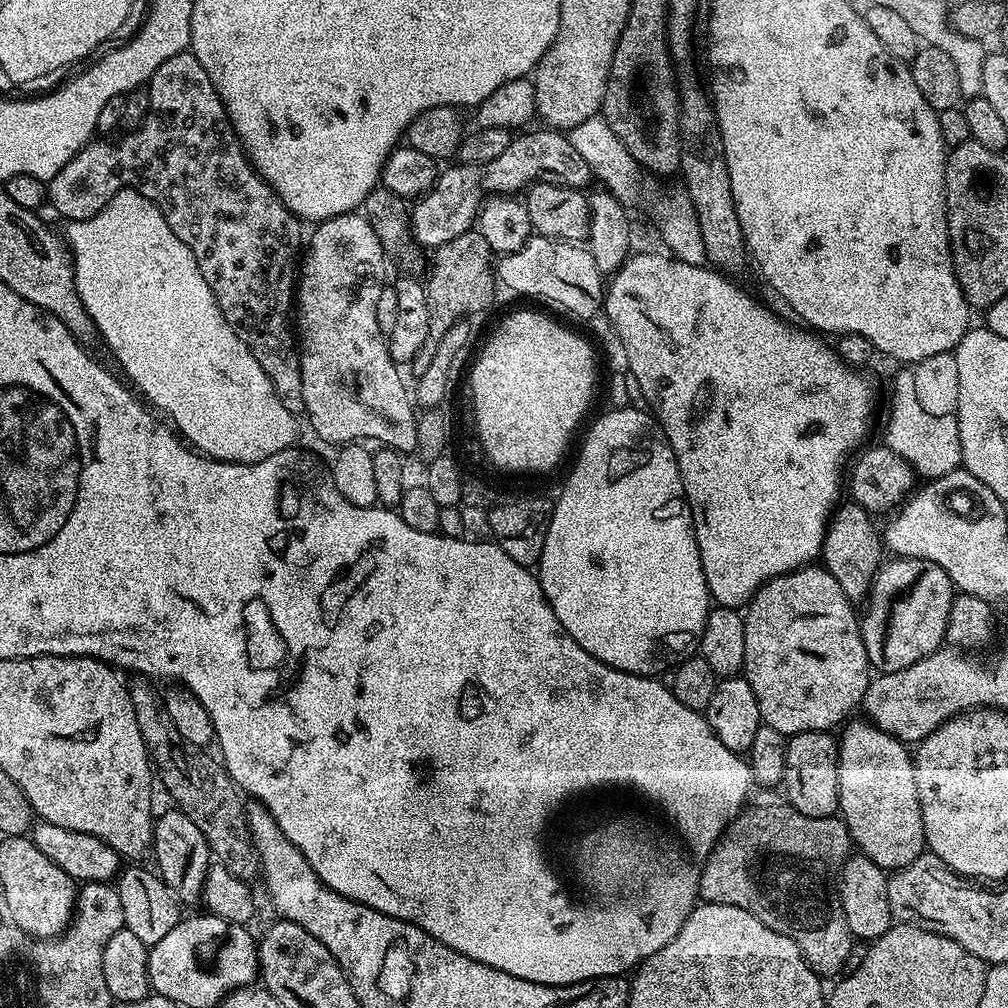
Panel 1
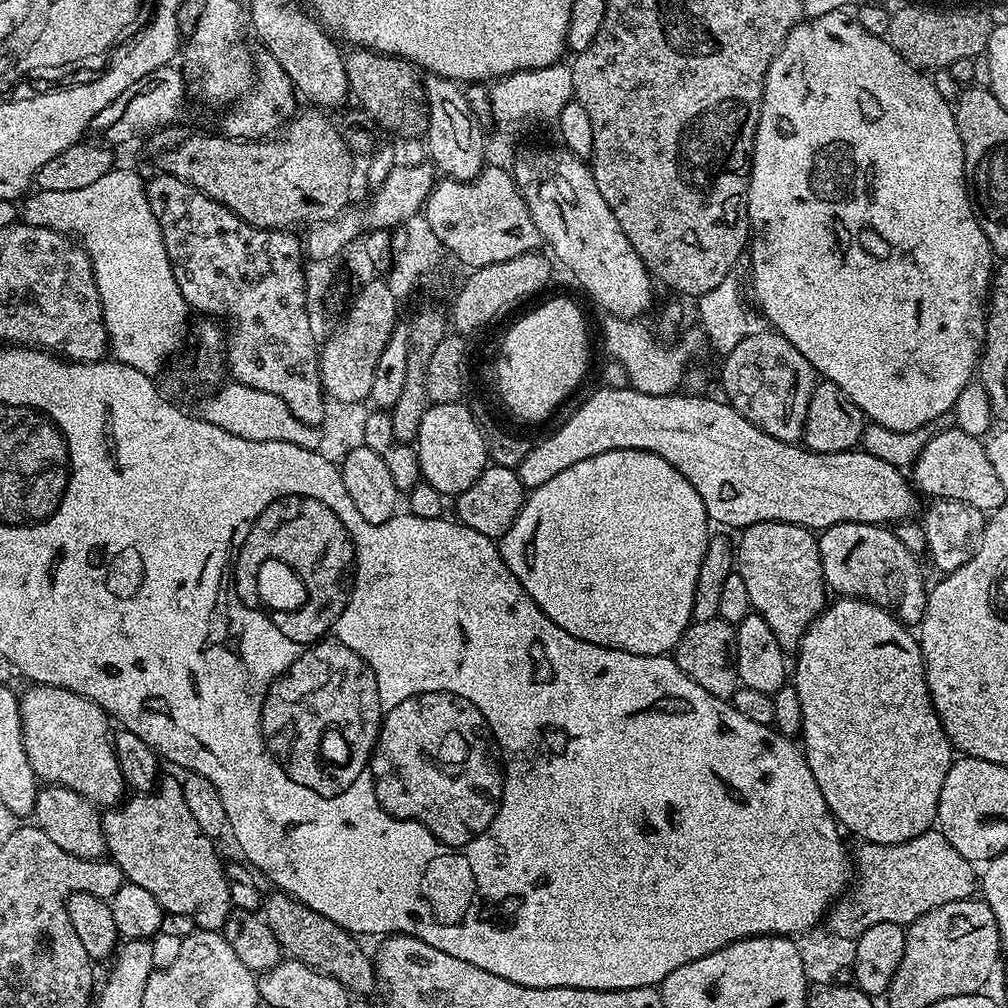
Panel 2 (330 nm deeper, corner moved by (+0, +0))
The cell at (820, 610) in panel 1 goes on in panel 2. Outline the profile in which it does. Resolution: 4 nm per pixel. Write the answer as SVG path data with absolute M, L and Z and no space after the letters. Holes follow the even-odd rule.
M773 520L752 524L743 529L739 536L740 541L734 544L734 570L746 585L746 594L750 594L752 611L766 618L766 626L770 626L774 638L778 638L781 646L788 650L795 649L806 630L826 607L826 585L822 574L819 539L807 528Z

